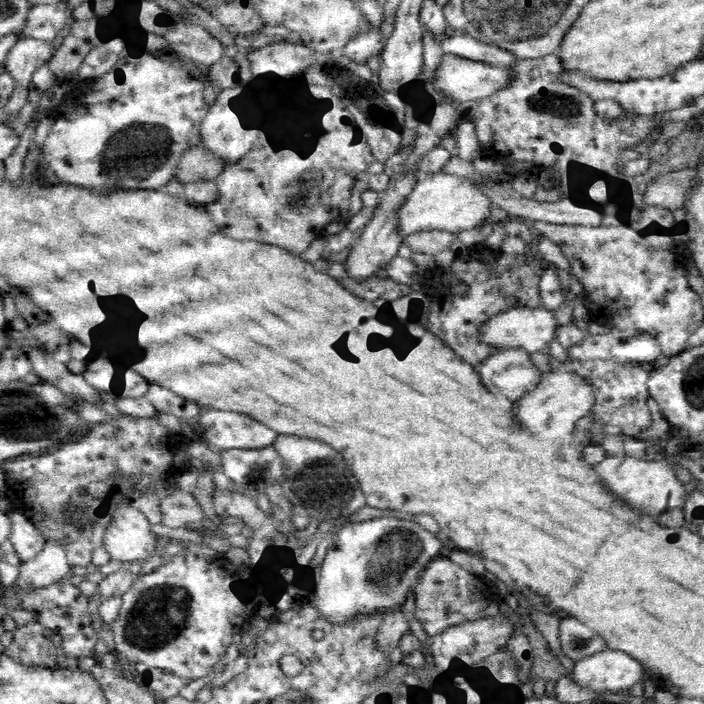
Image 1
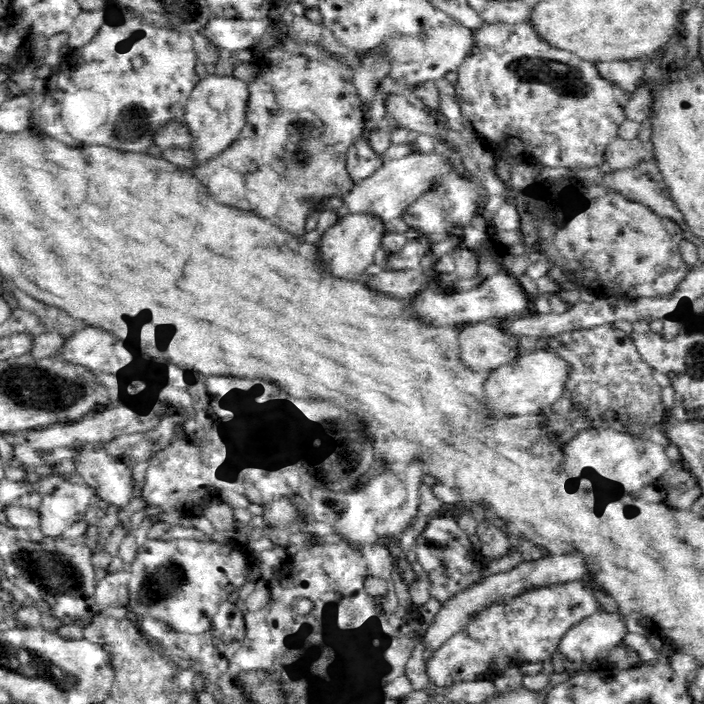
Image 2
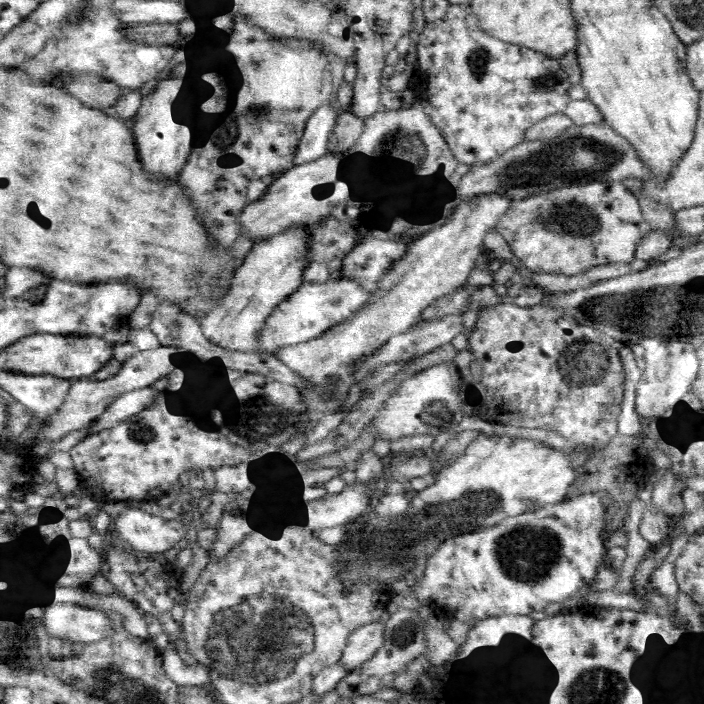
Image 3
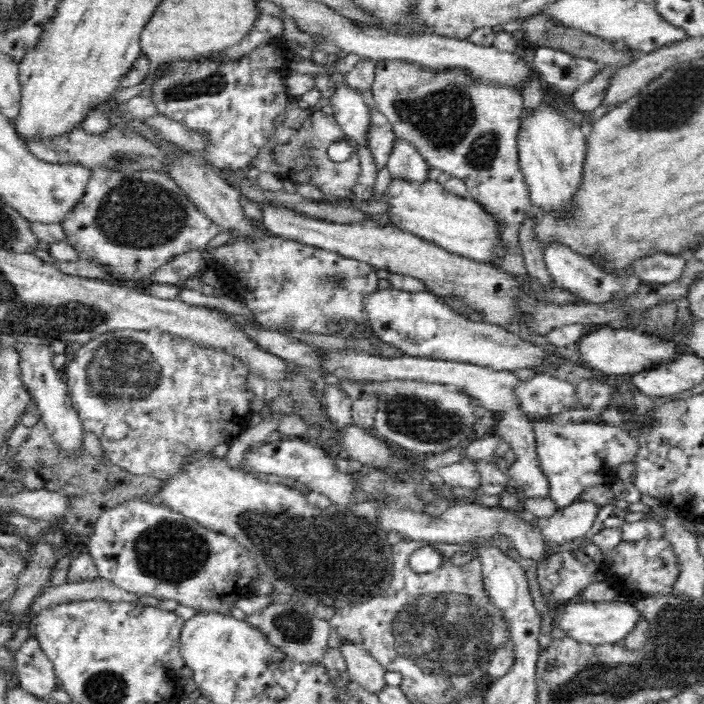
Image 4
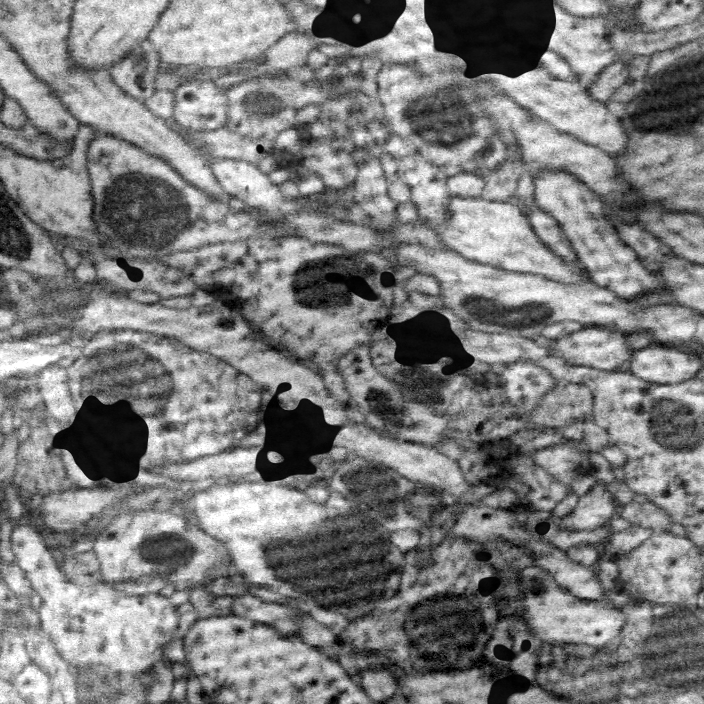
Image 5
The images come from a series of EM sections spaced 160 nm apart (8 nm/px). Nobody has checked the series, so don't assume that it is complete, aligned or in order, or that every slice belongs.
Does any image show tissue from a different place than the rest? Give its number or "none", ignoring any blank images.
none

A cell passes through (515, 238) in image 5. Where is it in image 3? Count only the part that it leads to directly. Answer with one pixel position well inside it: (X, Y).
(305, 196)

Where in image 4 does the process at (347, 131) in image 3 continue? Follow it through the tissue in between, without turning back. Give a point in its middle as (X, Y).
(377, 140)

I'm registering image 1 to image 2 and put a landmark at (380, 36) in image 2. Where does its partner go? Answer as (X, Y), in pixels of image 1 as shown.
(387, 68)

